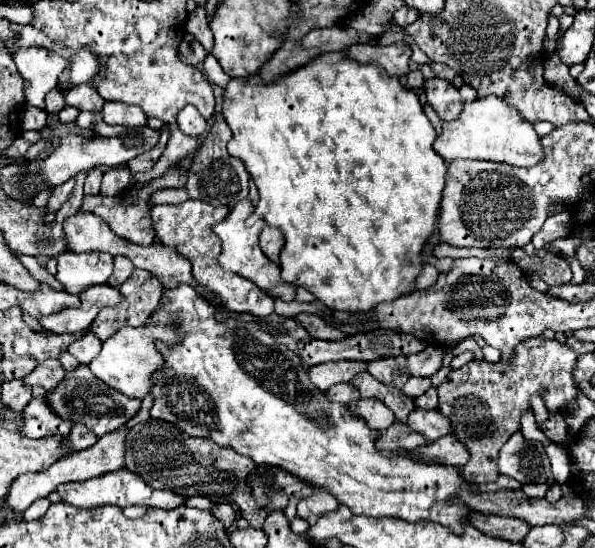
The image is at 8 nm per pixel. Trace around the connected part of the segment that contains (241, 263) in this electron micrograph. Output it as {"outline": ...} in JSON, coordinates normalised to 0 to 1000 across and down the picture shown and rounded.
{"outline":[[[410,363],[403,370],[397,370],[397,378],[383,389],[383,396],[370,407],[363,407],[356,418],[360,425],[373,436],[373,465],[370,465],[370,484],[380,495],[390,495],[403,505],[413,505],[420,513],[427,513],[437,527],[444,527],[450,538],[457,542],[471,542],[477,549],[491,549],[497,538],[497,524],[484,520],[471,509],[471,484],[450,476],[450,469],[444,469],[444,462],[434,451],[434,429],[437,418],[417,418],[413,414],[413,396],[427,385],[427,374],[420,370],[420,363]]]}

